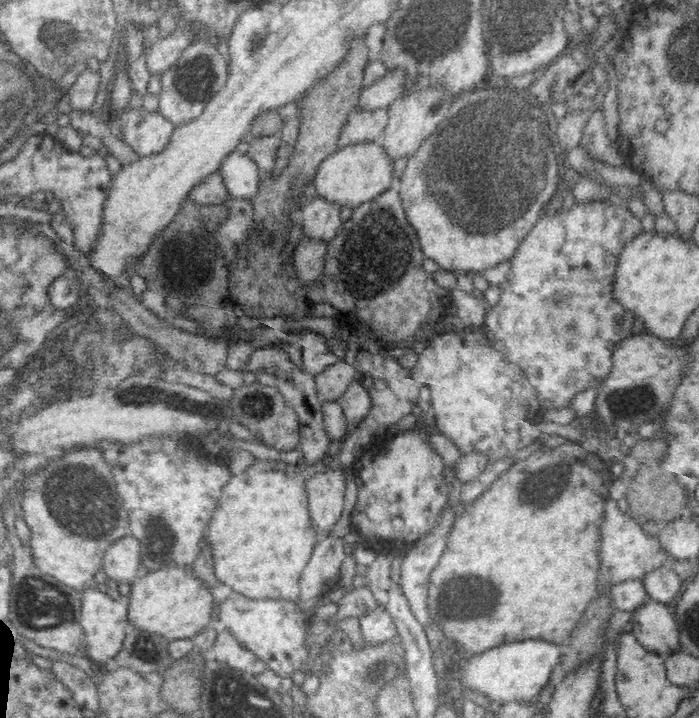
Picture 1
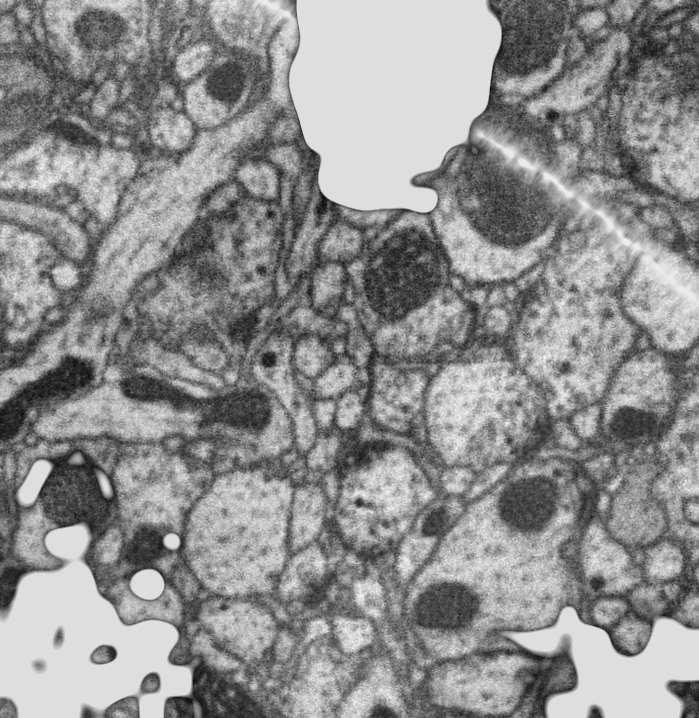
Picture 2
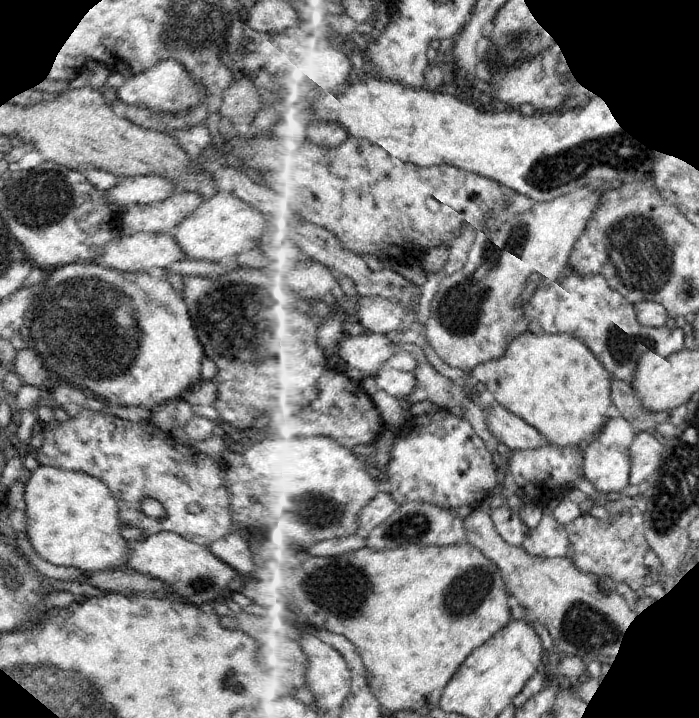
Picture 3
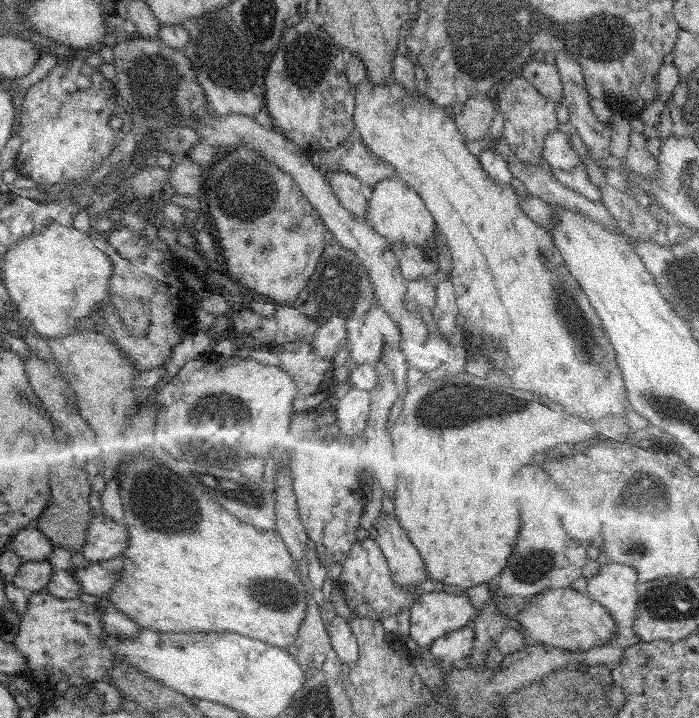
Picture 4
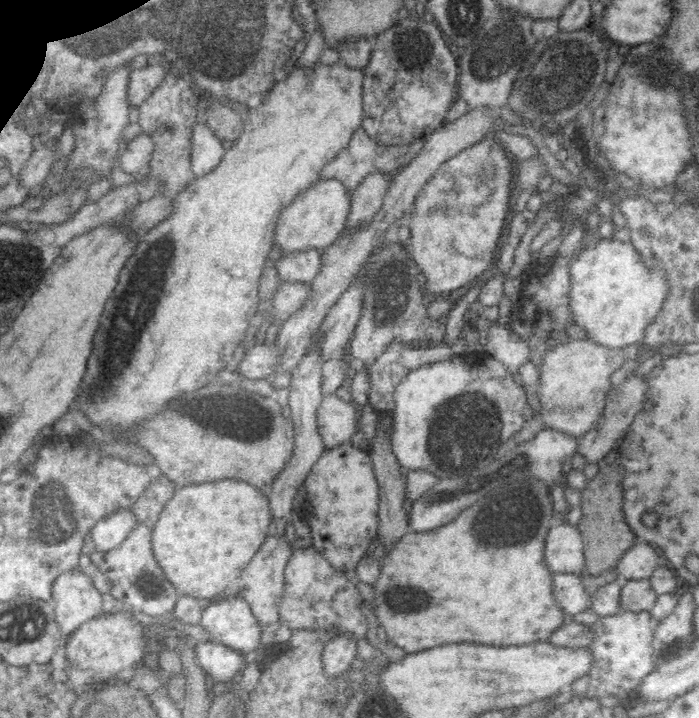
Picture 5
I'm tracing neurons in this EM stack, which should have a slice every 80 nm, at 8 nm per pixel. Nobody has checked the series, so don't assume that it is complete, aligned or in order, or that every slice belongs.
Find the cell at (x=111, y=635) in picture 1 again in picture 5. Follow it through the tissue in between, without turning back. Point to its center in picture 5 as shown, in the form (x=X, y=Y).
(x=75, y=600)

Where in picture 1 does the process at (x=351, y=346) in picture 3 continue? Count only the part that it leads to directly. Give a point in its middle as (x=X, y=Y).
(x=332, y=384)

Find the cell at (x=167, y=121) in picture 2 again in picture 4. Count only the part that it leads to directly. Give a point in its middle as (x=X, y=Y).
(x=559, y=153)

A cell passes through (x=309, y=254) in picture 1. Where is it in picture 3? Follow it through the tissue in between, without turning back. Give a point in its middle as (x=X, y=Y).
(x=309, y=280)

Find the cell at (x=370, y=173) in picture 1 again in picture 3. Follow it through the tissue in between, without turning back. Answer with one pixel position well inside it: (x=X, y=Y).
(x=220, y=226)

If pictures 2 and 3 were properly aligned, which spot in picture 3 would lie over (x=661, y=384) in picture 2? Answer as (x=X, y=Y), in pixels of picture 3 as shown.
(x=143, y=579)

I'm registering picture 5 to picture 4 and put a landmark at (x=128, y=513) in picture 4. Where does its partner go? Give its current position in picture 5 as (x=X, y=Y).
(x=550, y=522)

